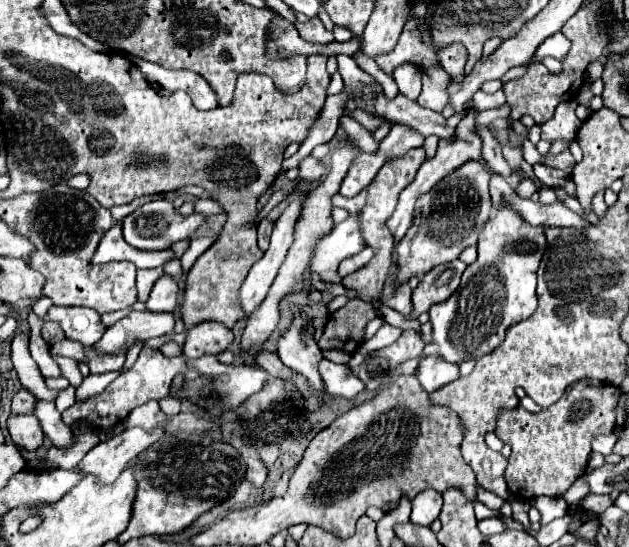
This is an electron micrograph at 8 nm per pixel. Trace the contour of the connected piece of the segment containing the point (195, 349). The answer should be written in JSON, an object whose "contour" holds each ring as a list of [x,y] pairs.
{"contour":[[[213,320],[199,322],[187,330],[183,356],[187,358],[201,358],[205,354],[217,356],[219,352],[227,350],[231,342],[233,342],[233,332],[223,328],[223,324]]]}

